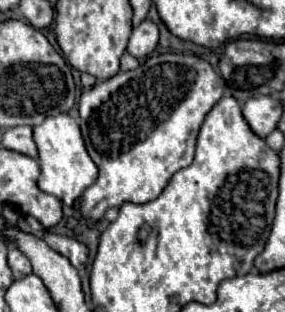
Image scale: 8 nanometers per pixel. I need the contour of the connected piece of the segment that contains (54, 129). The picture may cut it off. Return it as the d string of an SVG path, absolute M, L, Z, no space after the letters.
M68 113L48 117L48 119L44 119L42 125L34 127L34 141L38 145L38 153L40 153L38 163L42 169L38 187L44 193L58 197L62 203L74 205L82 197L84 189L90 187L98 177L98 167L90 159L90 155L84 147L84 139L82 139L78 123Z

